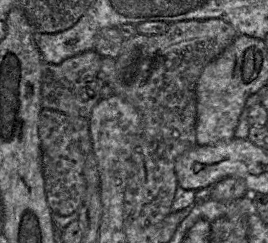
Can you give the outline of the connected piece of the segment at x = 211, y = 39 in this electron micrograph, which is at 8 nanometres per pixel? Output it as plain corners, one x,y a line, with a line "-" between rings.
212,18
174,22
164,34
137,34
125,40
116,58
113,92
132,104
141,120
141,138
131,157
131,161
139,166
141,185
135,191
135,208
129,215
139,226
157,224
170,214
178,187
176,160
196,145
197,81
204,67
216,59
237,36
237,31
230,23

